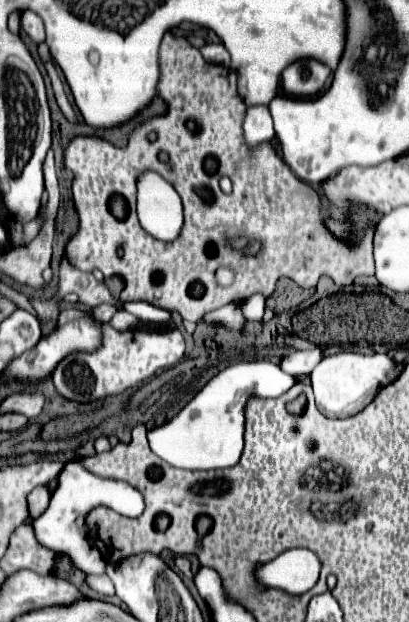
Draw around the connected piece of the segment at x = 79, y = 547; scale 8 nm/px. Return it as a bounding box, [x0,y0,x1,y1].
[32,461,144,575]

